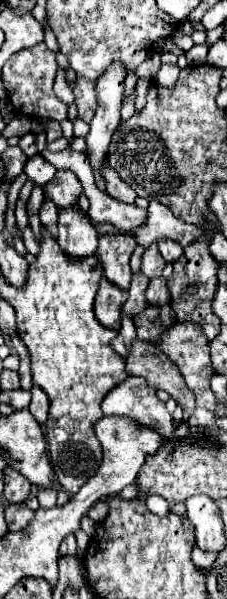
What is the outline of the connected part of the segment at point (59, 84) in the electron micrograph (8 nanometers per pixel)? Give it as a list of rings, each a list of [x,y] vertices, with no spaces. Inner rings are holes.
[[[58,68],[58,74],[56,74],[56,84],[54,84],[54,94],[60,96],[60,100],[64,100],[68,106],[74,104],[74,96],[72,96],[72,90],[66,82],[66,76],[64,76],[64,70]]]

